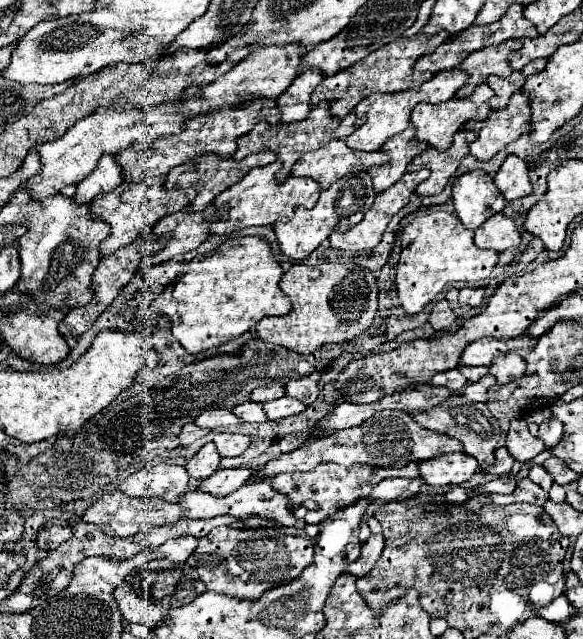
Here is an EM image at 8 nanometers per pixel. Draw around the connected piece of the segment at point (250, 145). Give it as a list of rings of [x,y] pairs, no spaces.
[[[318,103],[316,109],[304,119],[304,121],[298,121],[298,123],[290,123],[290,125],[274,125],[274,127],[266,127],[266,123],[258,123],[258,127],[254,127],[254,131],[250,131],[250,135],[244,135],[240,137],[236,143],[238,143],[238,149],[236,153],[232,155],[232,159],[240,161],[252,153],[262,153],[262,151],[274,151],[278,155],[278,161],[282,163],[280,171],[276,173],[276,181],[282,183],[286,177],[290,177],[290,171],[292,171],[292,165],[308,151],[316,151],[318,147],[330,143],[332,139],[346,139],[348,135],[352,135],[360,125],[364,123],[362,117],[356,117],[354,113],[352,115],[346,115],[346,119],[332,119],[330,111],[328,111],[328,103]]]

